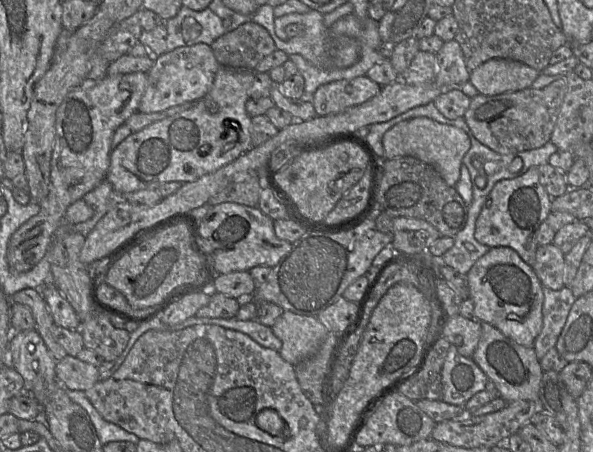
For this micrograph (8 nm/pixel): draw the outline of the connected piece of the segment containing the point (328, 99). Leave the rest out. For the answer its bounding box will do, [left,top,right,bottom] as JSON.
[311,76,380,116]

